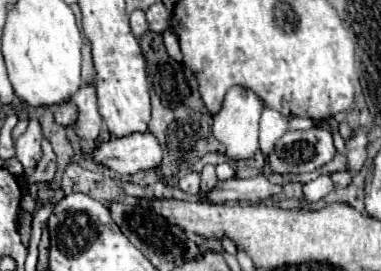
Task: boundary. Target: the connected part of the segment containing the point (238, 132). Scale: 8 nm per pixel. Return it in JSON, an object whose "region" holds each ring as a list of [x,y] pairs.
{"region":[[[235,85],[225,93],[219,113],[213,115],[213,135],[217,141],[221,141],[225,145],[227,155],[233,155],[233,159],[239,161],[239,159],[249,159],[257,151],[261,111],[263,111],[263,103],[255,91]]]}

